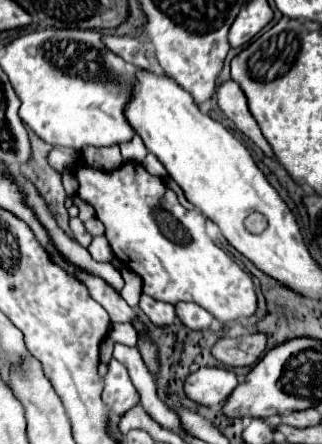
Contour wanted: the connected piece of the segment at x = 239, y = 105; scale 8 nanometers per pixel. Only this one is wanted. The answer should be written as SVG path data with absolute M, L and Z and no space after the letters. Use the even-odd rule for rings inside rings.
M227 81L219 87L217 105L237 125L237 129L241 129L269 159L273 157L273 151L271 151L269 143L265 141L255 117L251 115L249 107L247 107L245 93L241 91L241 87L235 81Z

